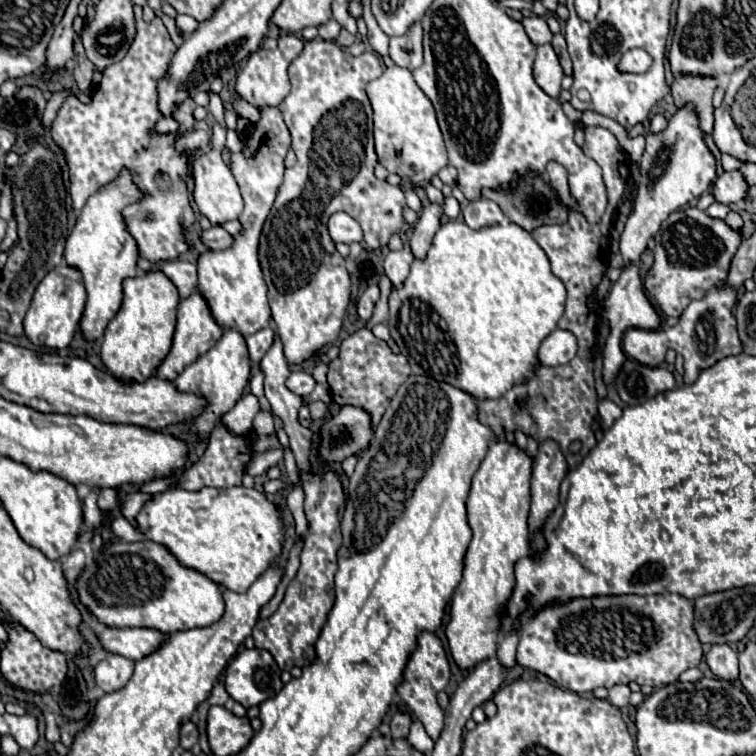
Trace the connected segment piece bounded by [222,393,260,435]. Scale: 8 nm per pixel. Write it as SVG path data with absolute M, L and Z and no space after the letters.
M252 393L244 395L228 413L222 415L222 425L228 427L228 431L232 435L248 435L250 433L250 419L256 417L256 409L260 409L258 399Z

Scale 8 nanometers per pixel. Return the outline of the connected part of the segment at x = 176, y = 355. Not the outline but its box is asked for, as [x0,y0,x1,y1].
[156,289,222,381]

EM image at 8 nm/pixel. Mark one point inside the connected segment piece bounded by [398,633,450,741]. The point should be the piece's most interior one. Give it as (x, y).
(427, 672)

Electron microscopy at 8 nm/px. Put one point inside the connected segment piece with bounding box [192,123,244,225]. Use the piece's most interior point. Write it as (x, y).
(216, 193)

